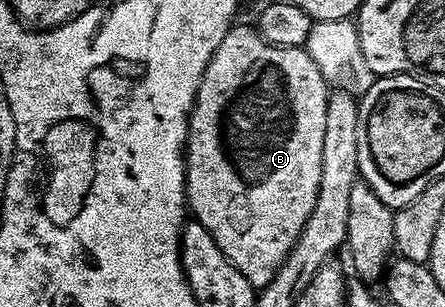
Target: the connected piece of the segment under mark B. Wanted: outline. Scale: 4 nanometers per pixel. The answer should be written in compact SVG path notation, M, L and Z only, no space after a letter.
M237 23L229 28L226 38L214 50L210 62L200 79L196 91L196 102L192 105L192 115L188 117L188 142L186 145L186 159L184 162L184 191L186 204L191 215L218 242L222 254L230 258L230 262L259 290L266 287L270 278L282 266L282 262L290 254L298 234L302 234L302 226L306 226L306 218L310 218L310 210L314 210L314 202L318 198L318 186L322 182L322 137L326 131L326 106L330 95L330 86L319 72L319 66L312 60L310 54L303 47L283 48L277 44L268 44L255 27Z

